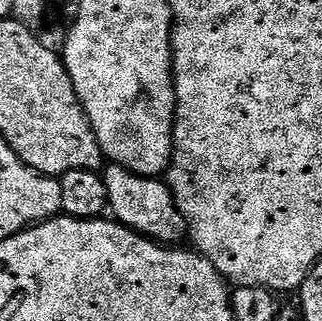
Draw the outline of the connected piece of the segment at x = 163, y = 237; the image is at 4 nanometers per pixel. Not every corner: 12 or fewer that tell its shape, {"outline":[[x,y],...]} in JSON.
{"outline":[[102,174],[117,222],[165,245],[188,226],[165,180]]}

